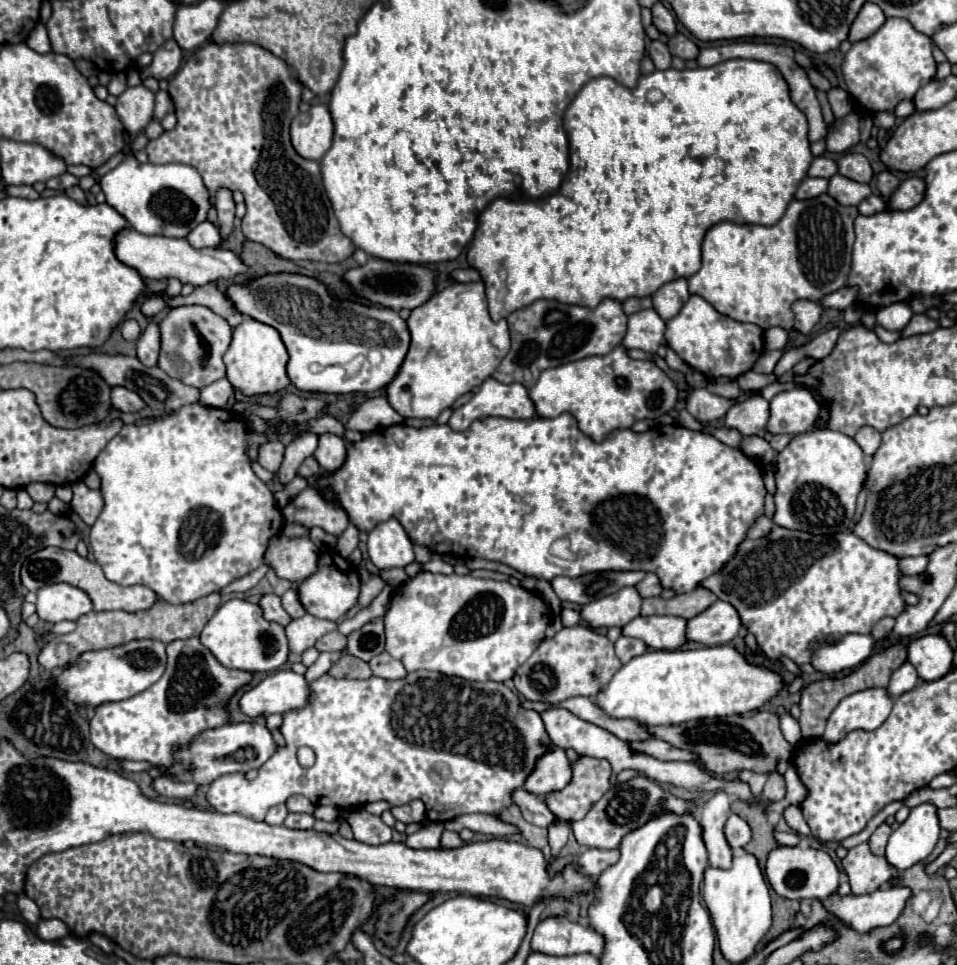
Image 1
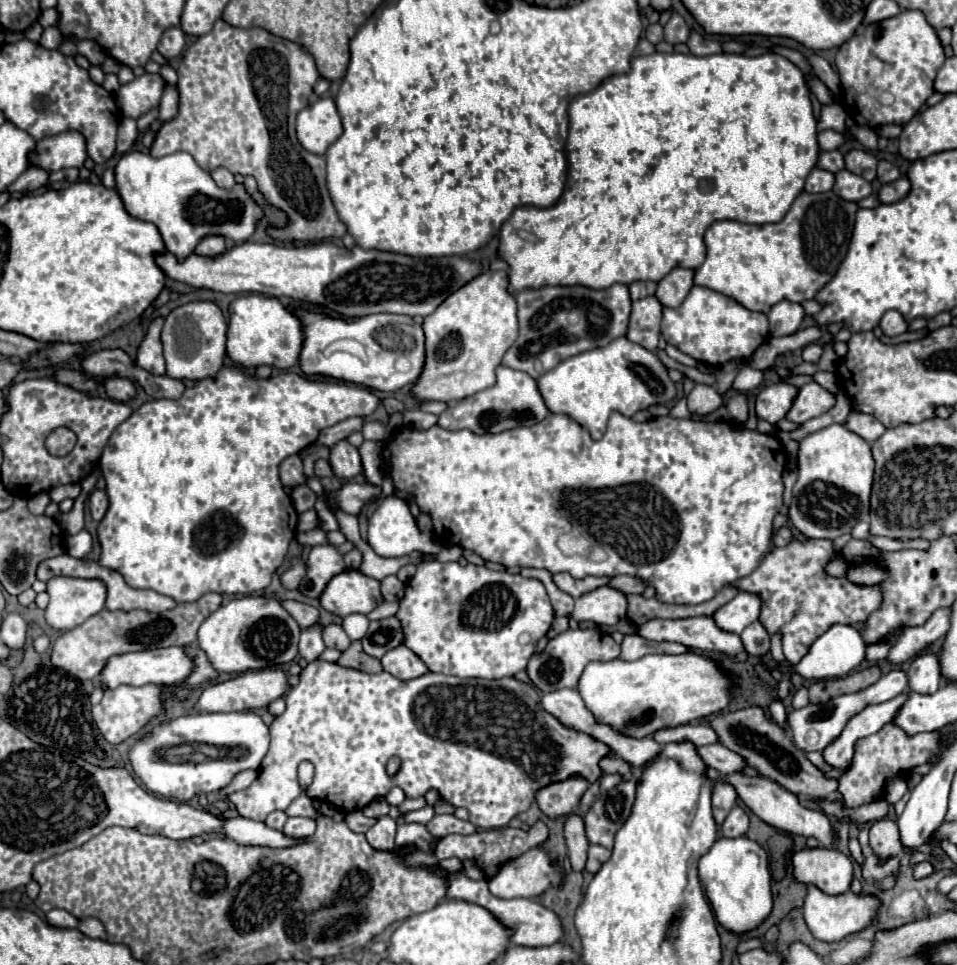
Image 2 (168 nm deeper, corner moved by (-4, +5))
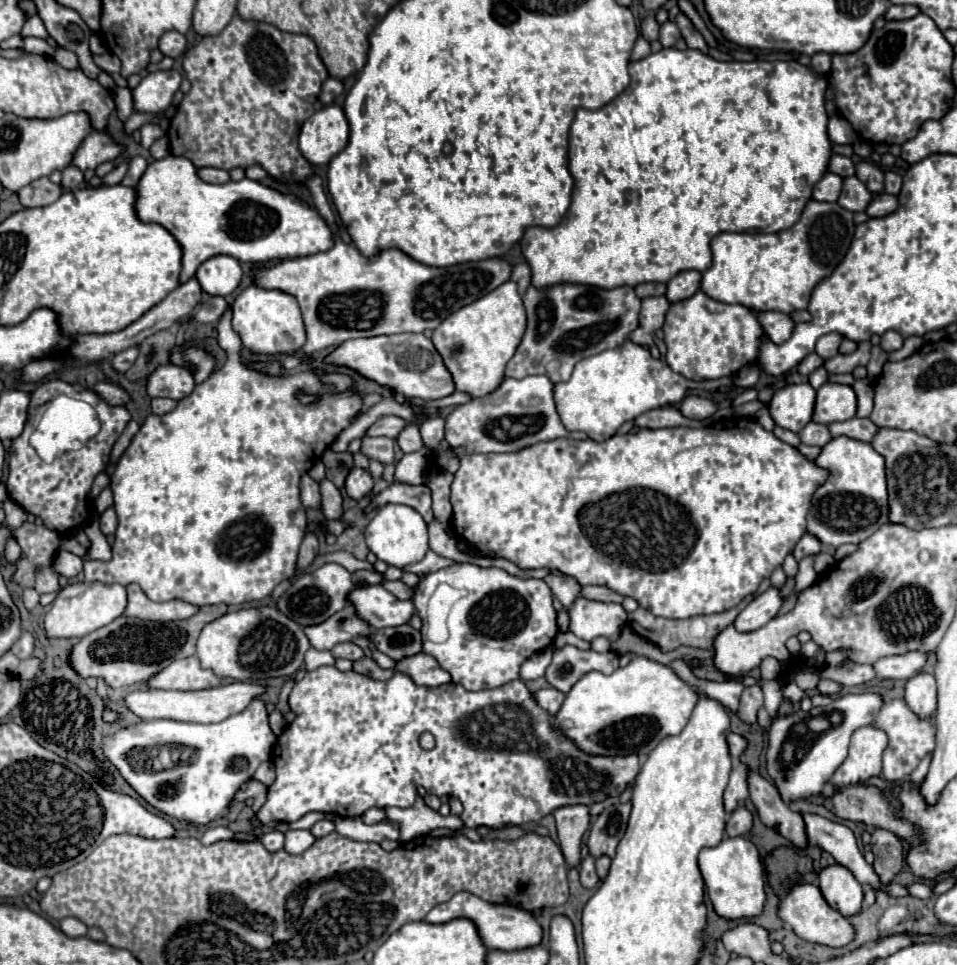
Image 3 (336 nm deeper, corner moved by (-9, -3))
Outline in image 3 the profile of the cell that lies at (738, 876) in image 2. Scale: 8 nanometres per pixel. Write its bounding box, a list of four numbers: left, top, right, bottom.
[698,837,766,921]

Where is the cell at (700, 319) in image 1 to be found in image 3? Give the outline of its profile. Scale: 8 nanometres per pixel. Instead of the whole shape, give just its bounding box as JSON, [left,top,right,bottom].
[664,291,764,381]

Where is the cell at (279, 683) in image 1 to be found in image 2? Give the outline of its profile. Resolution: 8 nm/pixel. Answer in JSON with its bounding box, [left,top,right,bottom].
[195,669,289,713]

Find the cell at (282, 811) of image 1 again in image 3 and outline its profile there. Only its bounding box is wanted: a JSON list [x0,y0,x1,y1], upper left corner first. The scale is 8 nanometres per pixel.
[260,831,284,851]

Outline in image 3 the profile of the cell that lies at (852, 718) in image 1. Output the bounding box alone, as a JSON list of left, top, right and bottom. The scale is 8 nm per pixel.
[830,725,886,787]

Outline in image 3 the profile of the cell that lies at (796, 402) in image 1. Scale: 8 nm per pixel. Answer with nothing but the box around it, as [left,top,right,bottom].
[812,383,856,425]

